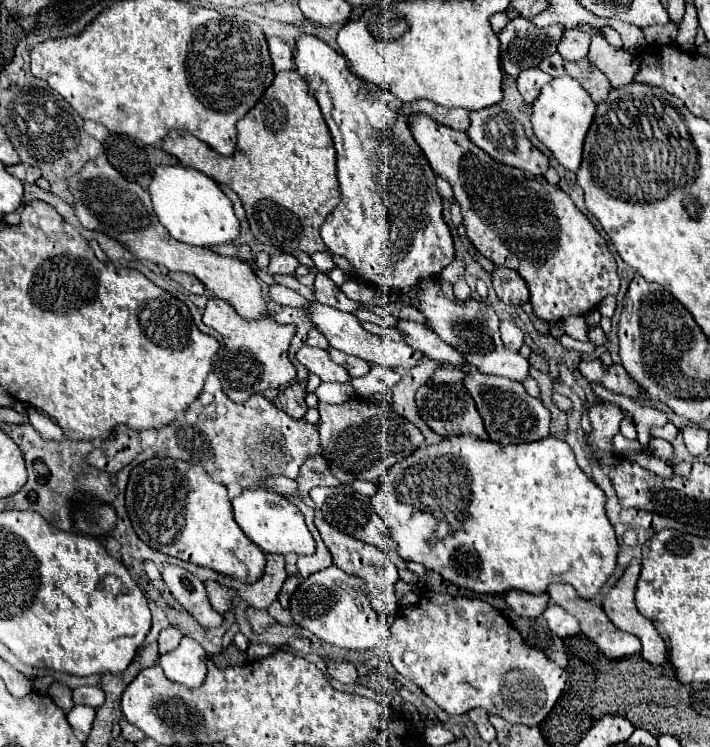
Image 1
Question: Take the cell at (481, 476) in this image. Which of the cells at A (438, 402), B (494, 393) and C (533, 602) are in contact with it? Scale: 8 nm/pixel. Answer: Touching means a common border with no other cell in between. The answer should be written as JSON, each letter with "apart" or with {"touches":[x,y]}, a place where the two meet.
{"A":{"touches":[467,434]},"B":{"touches":[518,443]},"C":{"touches":[525,591]}}

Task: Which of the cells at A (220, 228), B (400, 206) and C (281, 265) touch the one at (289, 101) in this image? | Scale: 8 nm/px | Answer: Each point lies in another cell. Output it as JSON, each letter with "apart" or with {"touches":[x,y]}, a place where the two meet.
{"A":{"touches":[201,172]},"B":{"touches":[336,174]},"C":{"touches":[282,252]}}

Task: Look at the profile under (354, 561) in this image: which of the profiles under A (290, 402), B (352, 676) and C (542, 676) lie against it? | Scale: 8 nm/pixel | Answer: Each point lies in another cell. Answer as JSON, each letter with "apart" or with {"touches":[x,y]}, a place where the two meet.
{"A":"apart","B":"apart","C":{"touches":[394,615]}}

